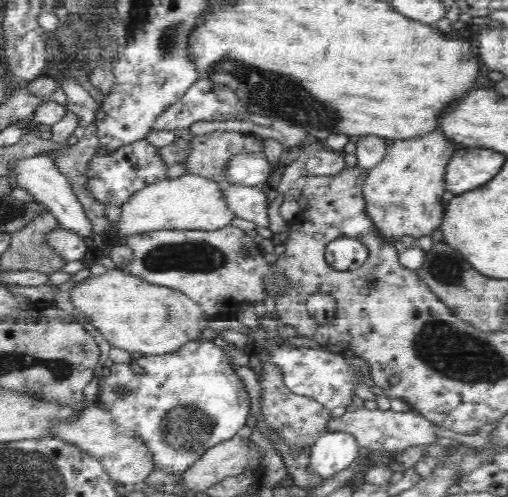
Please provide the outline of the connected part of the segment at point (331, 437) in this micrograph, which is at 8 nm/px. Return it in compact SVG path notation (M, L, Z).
M323 430L312 446L312 465L327 479L349 467L363 454L364 450L353 433Z

